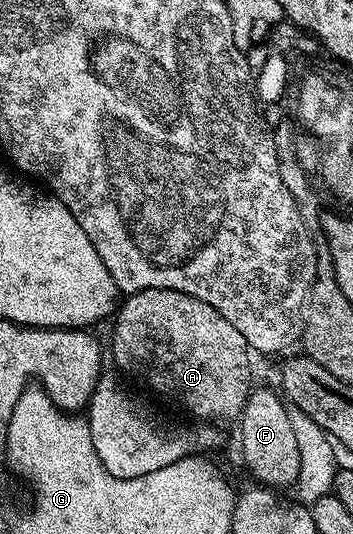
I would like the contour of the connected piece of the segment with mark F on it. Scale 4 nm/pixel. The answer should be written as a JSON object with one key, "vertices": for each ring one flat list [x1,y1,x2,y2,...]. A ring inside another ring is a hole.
{"vertices":[[252,387,243,412,239,415,239,448,243,451,243,464,251,471,252,481,272,490,294,485,301,470,301,455,297,448,296,435,290,422,291,408,284,397,271,388]]}

